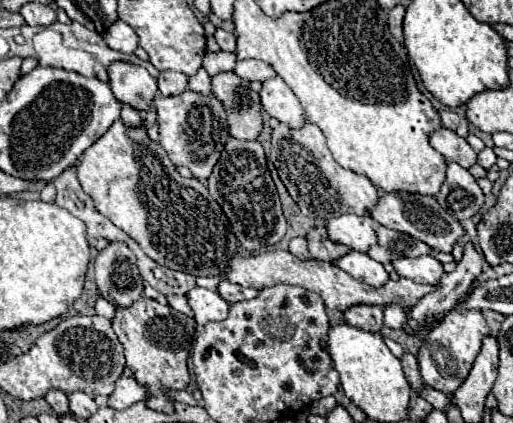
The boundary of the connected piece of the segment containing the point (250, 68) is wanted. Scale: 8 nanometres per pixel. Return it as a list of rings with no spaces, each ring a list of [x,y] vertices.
[[[243,60],[243,62],[237,62],[233,72],[241,80],[247,80],[247,82],[253,82],[253,80],[265,82],[265,80],[275,76],[275,70],[267,62],[263,62],[263,60]]]

